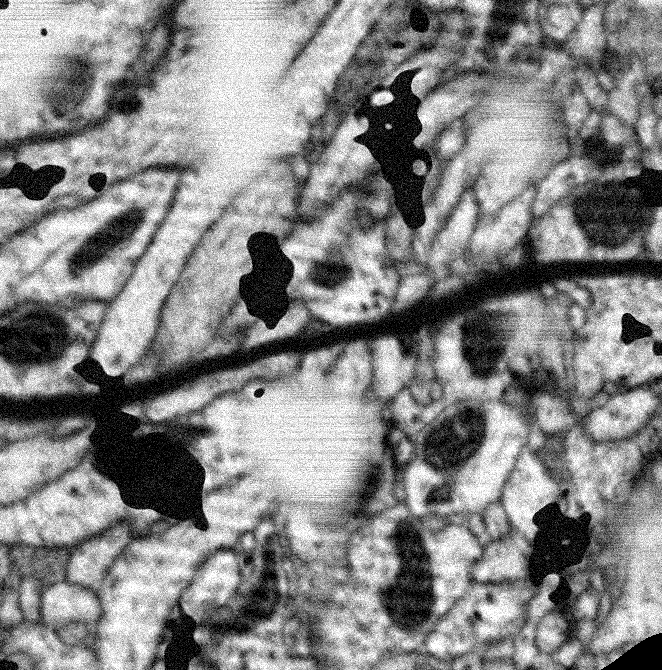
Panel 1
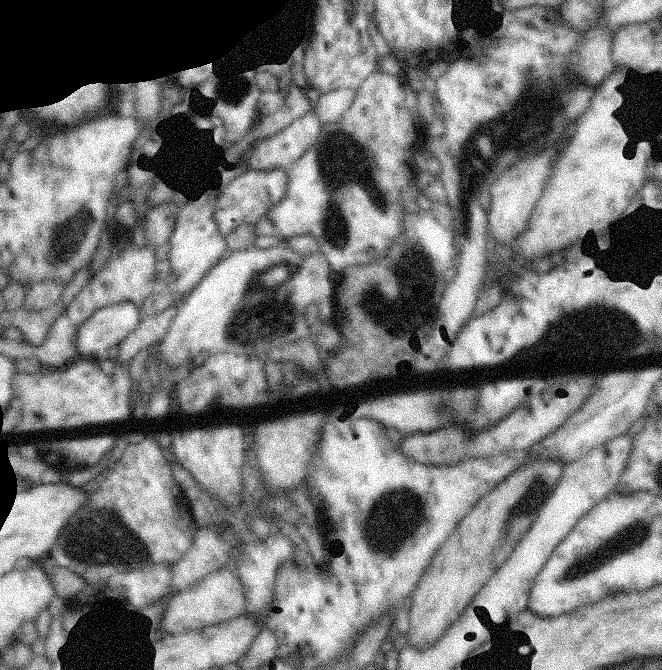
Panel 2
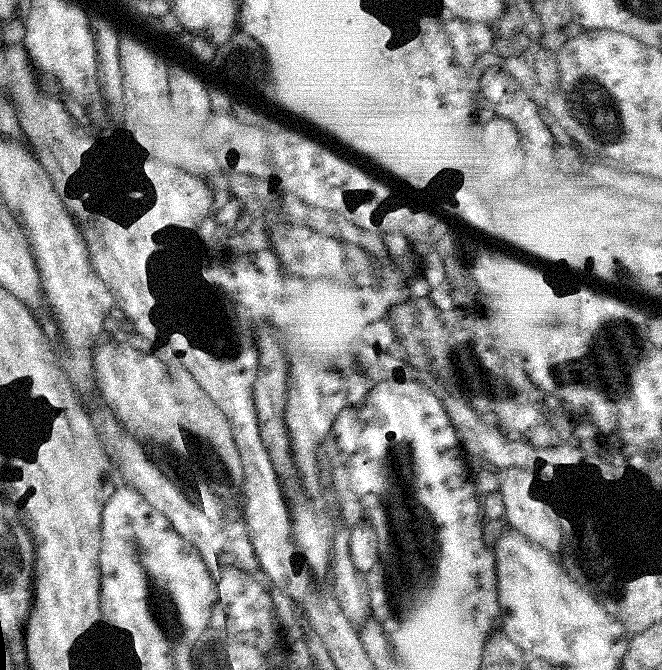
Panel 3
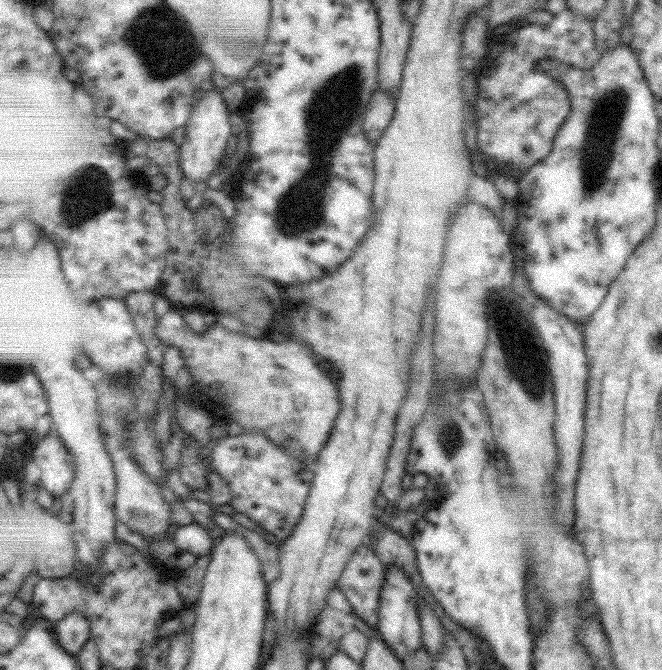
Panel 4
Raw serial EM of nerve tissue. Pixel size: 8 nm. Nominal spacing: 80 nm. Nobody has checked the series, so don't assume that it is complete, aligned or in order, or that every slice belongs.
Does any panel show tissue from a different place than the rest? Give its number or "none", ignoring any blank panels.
none

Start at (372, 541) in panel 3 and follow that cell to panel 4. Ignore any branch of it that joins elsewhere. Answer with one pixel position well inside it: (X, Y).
(378, 114)

